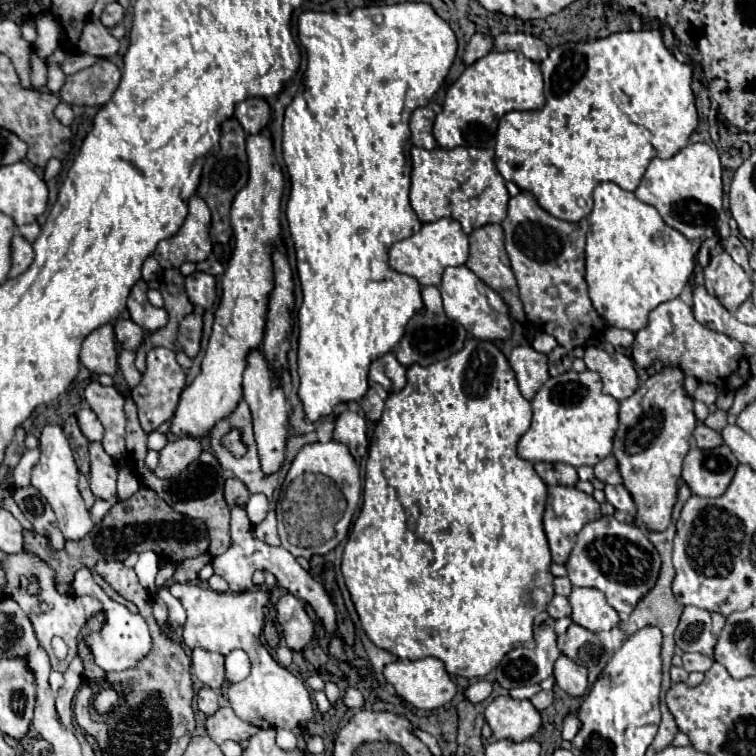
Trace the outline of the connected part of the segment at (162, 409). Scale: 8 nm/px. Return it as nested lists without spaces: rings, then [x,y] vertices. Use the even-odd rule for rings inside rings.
[[[152,348],[146,356],[146,372],[138,386],[132,388],[132,400],[138,406],[138,418],[147,433],[156,430],[160,424],[168,422],[174,416],[174,410],[180,400],[180,392],[186,386],[186,374],[176,362],[176,354],[168,348]]]

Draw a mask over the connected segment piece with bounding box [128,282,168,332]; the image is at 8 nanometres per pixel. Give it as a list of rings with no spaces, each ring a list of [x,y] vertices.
[[[136,282],[132,286],[132,292],[128,296],[128,312],[130,318],[140,324],[144,330],[154,332],[158,328],[162,328],[168,322],[168,314],[164,308],[154,308],[148,298],[146,298],[146,284],[144,282]]]

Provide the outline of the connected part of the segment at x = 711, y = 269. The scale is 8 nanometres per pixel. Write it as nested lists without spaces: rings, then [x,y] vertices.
[[[724,250],[710,256],[708,266],[704,268],[704,278],[706,290],[716,296],[728,312],[736,312],[752,292],[752,280],[738,264],[732,264],[732,258]]]

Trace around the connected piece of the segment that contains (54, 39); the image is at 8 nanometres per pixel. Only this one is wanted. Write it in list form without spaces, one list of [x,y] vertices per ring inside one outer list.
[[[44,14],[36,20],[36,30],[38,38],[34,42],[34,52],[42,60],[48,60],[48,56],[52,56],[52,52],[58,48],[58,38],[60,38],[58,22],[50,14]]]

